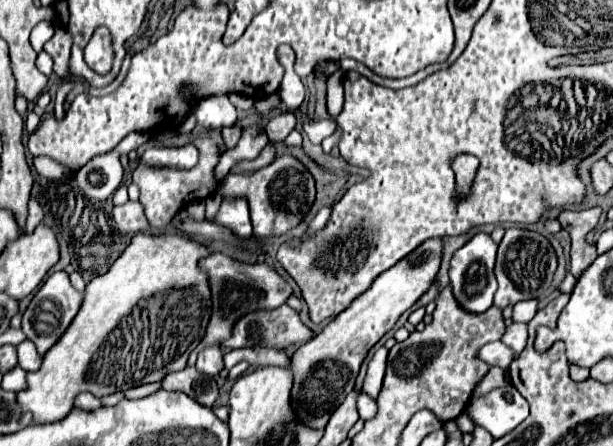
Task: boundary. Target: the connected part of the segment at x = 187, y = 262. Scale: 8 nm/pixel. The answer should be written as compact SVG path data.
M136 233L130 241L130 245L124 249L124 253L114 261L114 265L108 269L108 273L92 279L88 285L86 285L86 291L84 291L84 303L78 311L78 315L74 317L72 325L68 327L68 331L62 335L62 339L44 355L44 361L42 361L42 367L34 373L26 373L26 381L28 381L28 389L26 391L20 391L18 393L18 403L24 411L32 413L34 417L34 423L52 423L52 421L60 421L64 419L70 411L72 411L72 405L74 405L74 399L78 393L82 391L88 391L92 393L94 397L104 397L104 395L112 395L116 391L128 391L132 387L138 387L138 385L144 385L144 383L154 383L154 381L162 381L162 377L166 377L168 373L174 373L174 371L180 371L186 367L186 361L188 361L188 355L198 347L198 343L202 341L204 333L206 333L206 325L210 321L210 315L212 315L212 297L210 297L210 285L208 285L208 273L204 273L204 269L198 267L198 261L208 257L210 247L202 241L196 241L192 237L186 237L186 235L174 235L174 233L160 233L160 235L152 235L152 233Z

